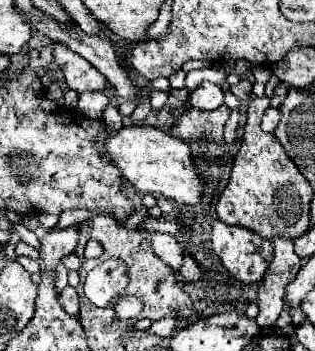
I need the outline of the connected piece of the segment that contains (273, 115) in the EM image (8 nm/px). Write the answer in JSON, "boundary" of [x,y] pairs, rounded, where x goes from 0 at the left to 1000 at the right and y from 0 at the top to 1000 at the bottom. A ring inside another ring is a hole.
{"boundary":[[[857,305],[857,311],[838,322],[838,333],[832,333],[832,368],[838,368],[838,373],[870,373],[870,368],[883,362],[883,339],[895,339],[889,311]]]}

